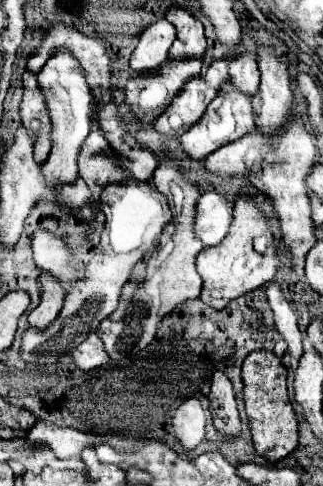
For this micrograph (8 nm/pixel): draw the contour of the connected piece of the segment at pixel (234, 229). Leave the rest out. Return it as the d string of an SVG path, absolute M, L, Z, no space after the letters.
M240 193L236 197L236 207L234 207L234 221L230 225L228 235L224 237L224 241L216 247L208 247L198 255L198 273L202 277L202 293L200 299L208 305L212 305L214 309L224 309L232 299L254 291L258 287L262 287L266 281L272 281L278 267L282 265L282 257L286 261L292 259L290 251L286 249L284 241L280 239L276 245L270 247L268 253L260 255L252 249L252 239L260 233L272 233L268 227L268 219L266 215L258 209L258 201L254 195L248 193Z

